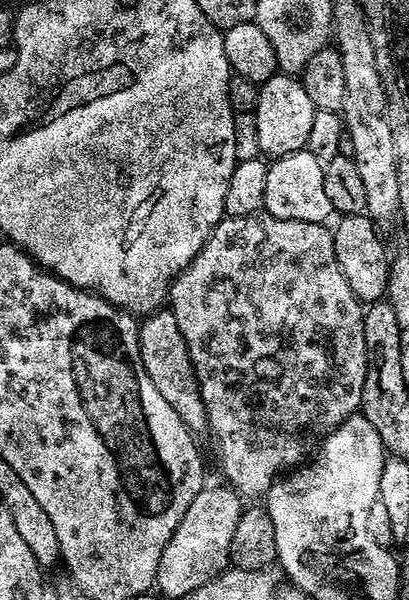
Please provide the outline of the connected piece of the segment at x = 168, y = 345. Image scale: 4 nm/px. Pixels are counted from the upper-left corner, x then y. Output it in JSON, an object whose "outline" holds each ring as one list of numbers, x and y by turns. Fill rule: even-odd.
{"outline":[[162,306,156,312,148,313,140,321,137,341,139,342,141,365,143,370,147,370,147,378,155,382,155,390,159,390,159,394,163,394,167,402,171,402,171,410,175,410,175,414,183,418,190,432,200,434,202,431,204,433,209,426,207,410,201,397,193,363,189,357,187,342,179,330,179,322,175,322,172,307]]}

